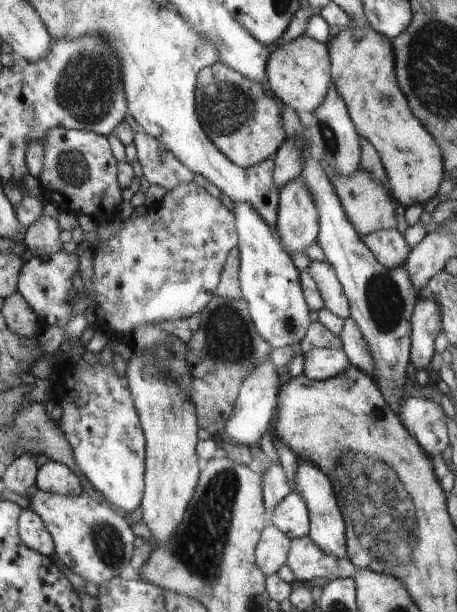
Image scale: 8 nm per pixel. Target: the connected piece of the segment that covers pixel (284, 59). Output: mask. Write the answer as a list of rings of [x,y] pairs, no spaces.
[[[303,35],[295,41],[276,47],[267,62],[267,84],[271,92],[296,113],[311,113],[323,104],[326,92],[330,92],[330,60],[328,50],[318,40]]]

